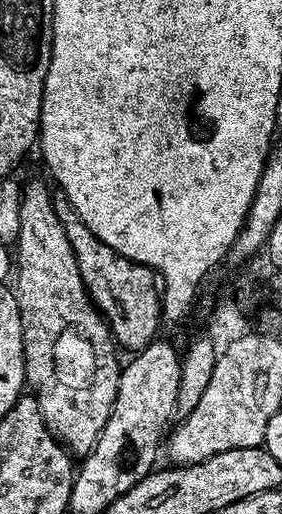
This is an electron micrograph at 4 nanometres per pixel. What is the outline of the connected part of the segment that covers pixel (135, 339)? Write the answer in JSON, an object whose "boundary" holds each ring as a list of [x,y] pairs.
{"boundary":[[[56,190],[52,194],[54,212],[65,229],[77,258],[78,272],[81,273],[82,283],[92,303],[99,308],[111,328],[112,336],[120,348],[127,348],[131,353],[138,353],[148,346],[155,338],[157,325],[162,322],[161,291],[157,284],[157,275],[150,267],[129,261],[121,257],[115,250],[93,233],[80,219],[73,209],[72,203],[65,197],[63,191]]]}

